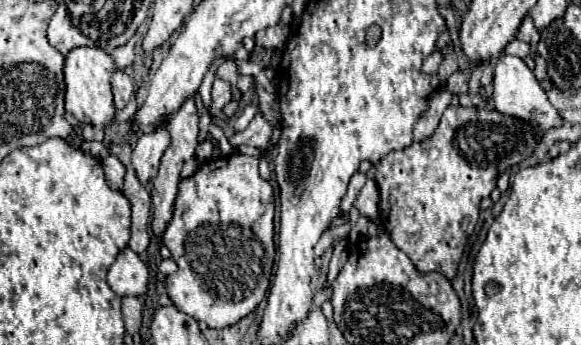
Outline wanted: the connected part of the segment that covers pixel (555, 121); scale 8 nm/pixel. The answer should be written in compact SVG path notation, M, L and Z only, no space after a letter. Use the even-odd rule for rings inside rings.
M501 55L497 59L495 65L495 77L493 77L493 103L495 109L499 113L507 113L511 117L519 117L519 119L533 119L539 123L541 131L553 129L553 127L561 127L563 119L557 113L557 109L549 103L545 91L541 89L539 81L535 79L533 71L525 65L525 61L521 57L515 55Z

